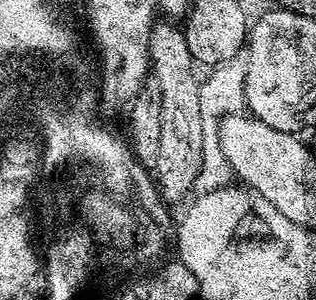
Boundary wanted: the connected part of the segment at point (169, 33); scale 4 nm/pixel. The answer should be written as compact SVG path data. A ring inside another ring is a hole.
M159 20L151 29L150 61L153 74L160 78L162 103L160 143L156 148L153 177L158 183L159 192L167 204L179 202L187 193L195 190L195 181L203 159L204 108L199 99L200 79L195 79L191 69L197 66L189 52L182 29L174 21Z

